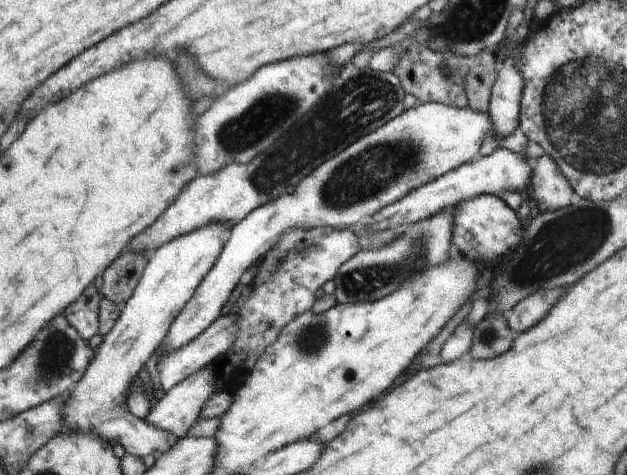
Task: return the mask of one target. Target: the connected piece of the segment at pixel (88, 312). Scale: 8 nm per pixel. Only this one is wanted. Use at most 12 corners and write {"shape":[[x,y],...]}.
{"shape":[[90,284],[62,312],[83,340],[98,334],[103,293]]}

